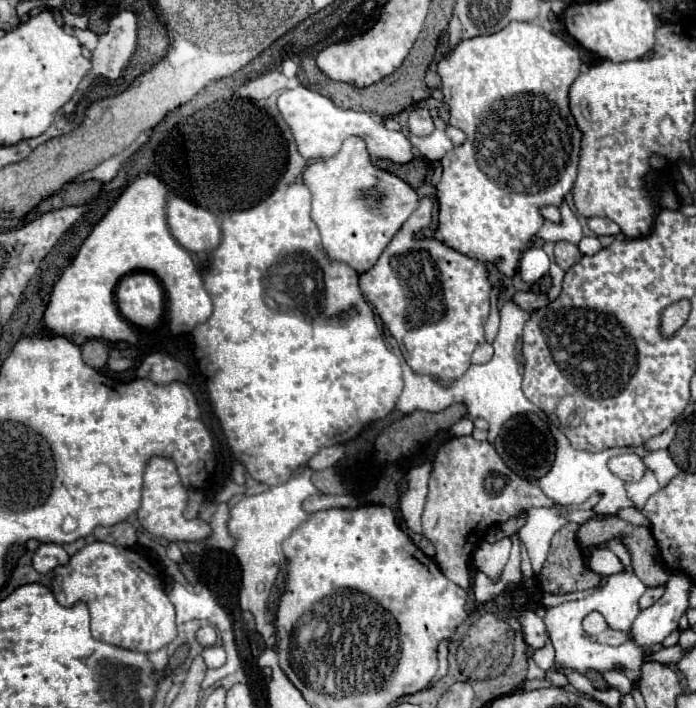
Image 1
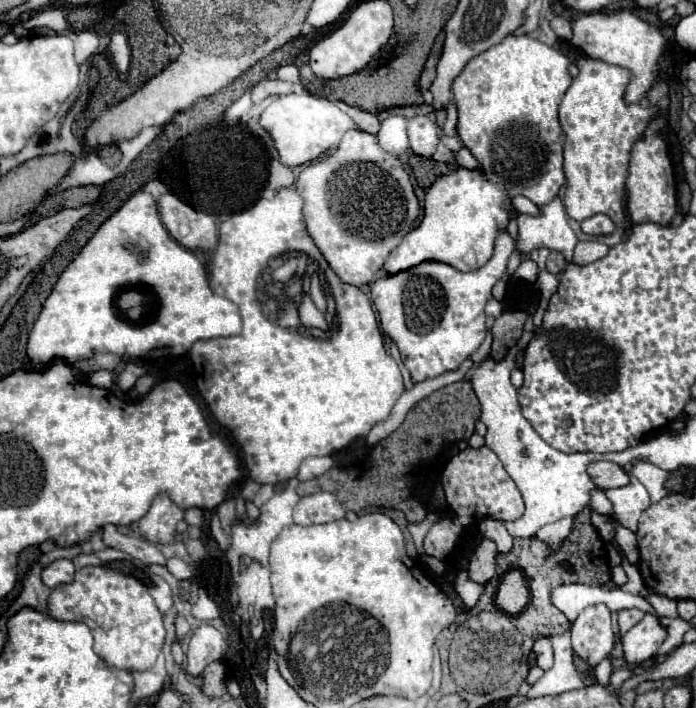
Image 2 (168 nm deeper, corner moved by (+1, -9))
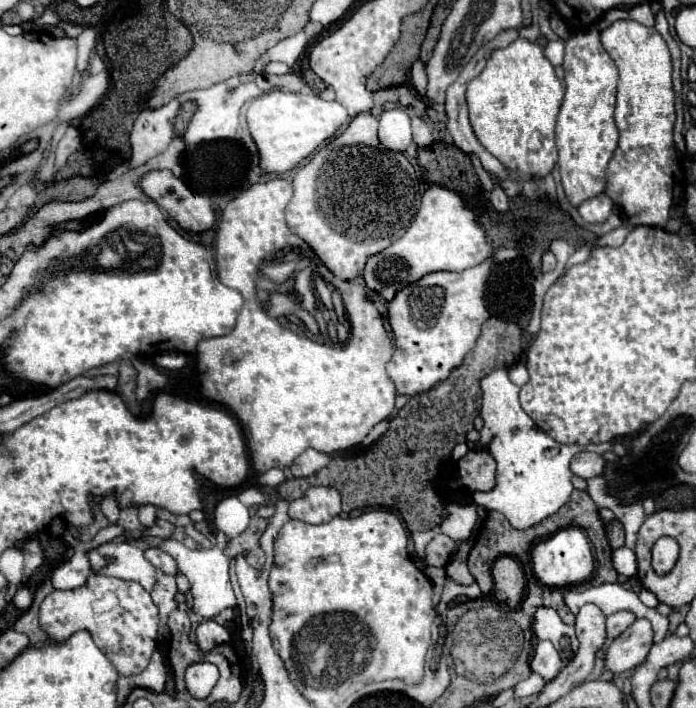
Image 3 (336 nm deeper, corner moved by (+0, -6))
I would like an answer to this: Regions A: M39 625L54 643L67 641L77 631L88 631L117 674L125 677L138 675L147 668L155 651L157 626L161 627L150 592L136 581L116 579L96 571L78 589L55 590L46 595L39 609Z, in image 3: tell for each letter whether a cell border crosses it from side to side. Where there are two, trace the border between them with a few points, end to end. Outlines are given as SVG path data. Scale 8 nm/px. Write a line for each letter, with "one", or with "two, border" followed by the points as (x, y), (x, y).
A: one

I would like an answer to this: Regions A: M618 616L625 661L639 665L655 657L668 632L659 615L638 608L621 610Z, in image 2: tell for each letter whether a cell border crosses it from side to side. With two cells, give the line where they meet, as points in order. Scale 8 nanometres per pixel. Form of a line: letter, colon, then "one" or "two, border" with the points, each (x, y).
A: two, border (646, 612), (640, 621), (622, 635)

